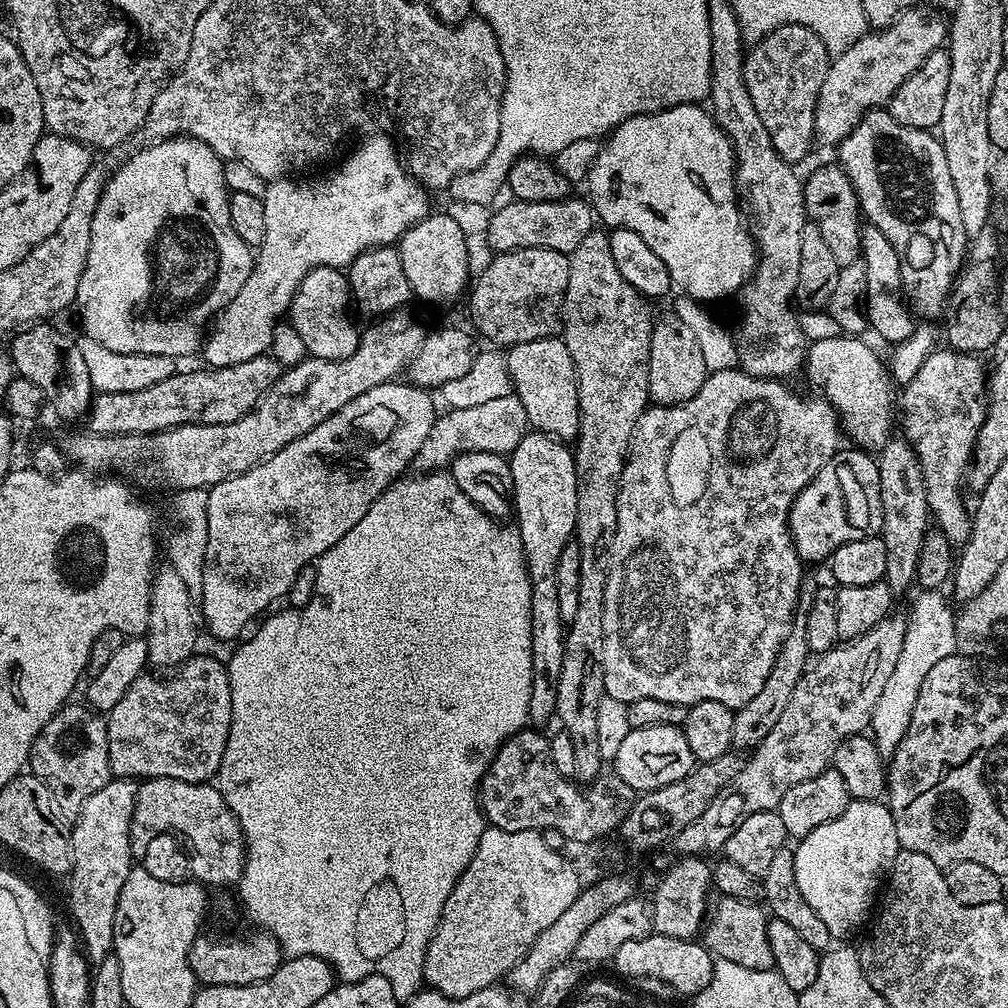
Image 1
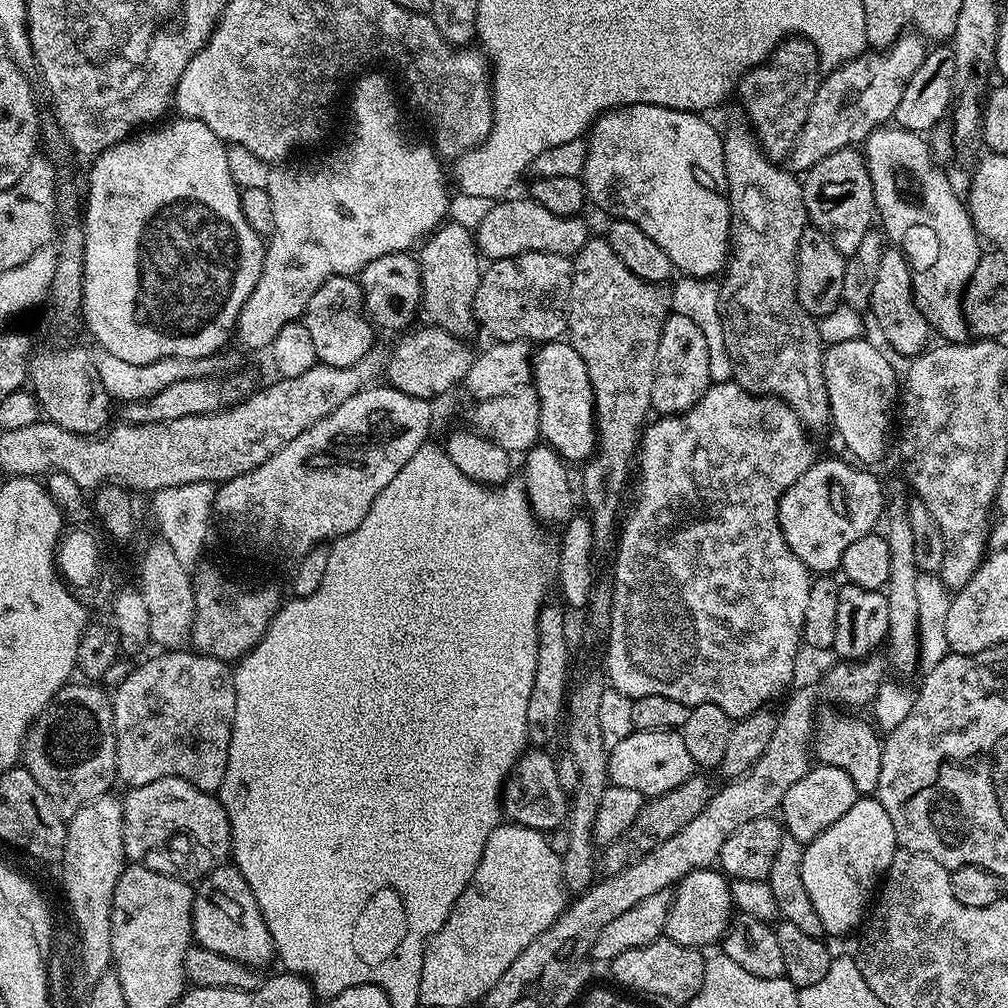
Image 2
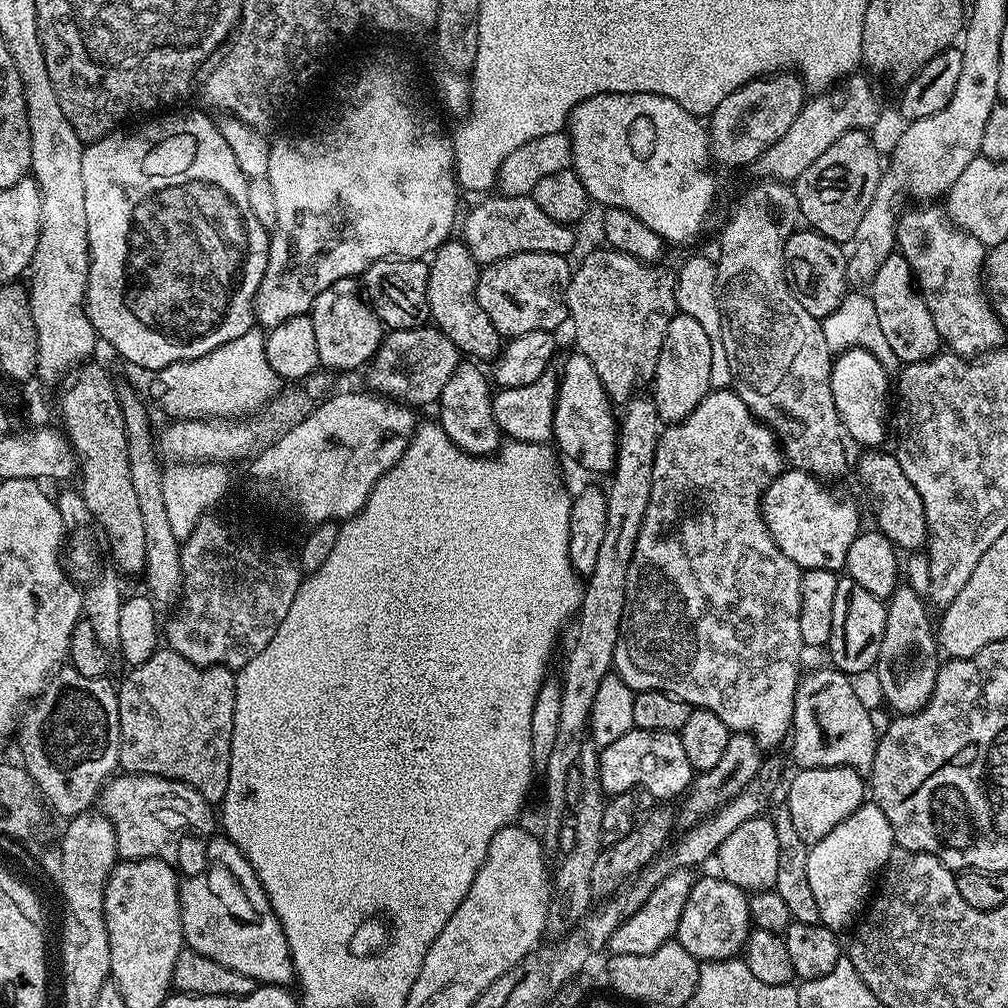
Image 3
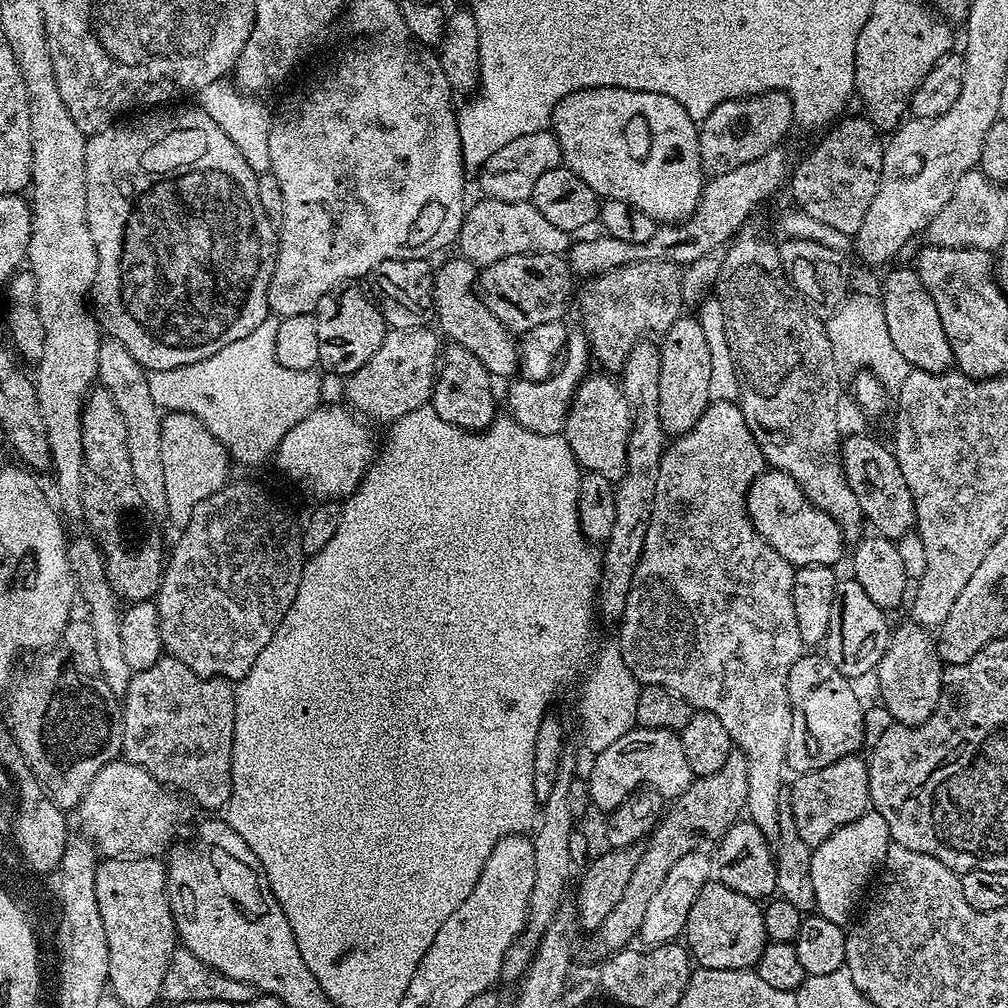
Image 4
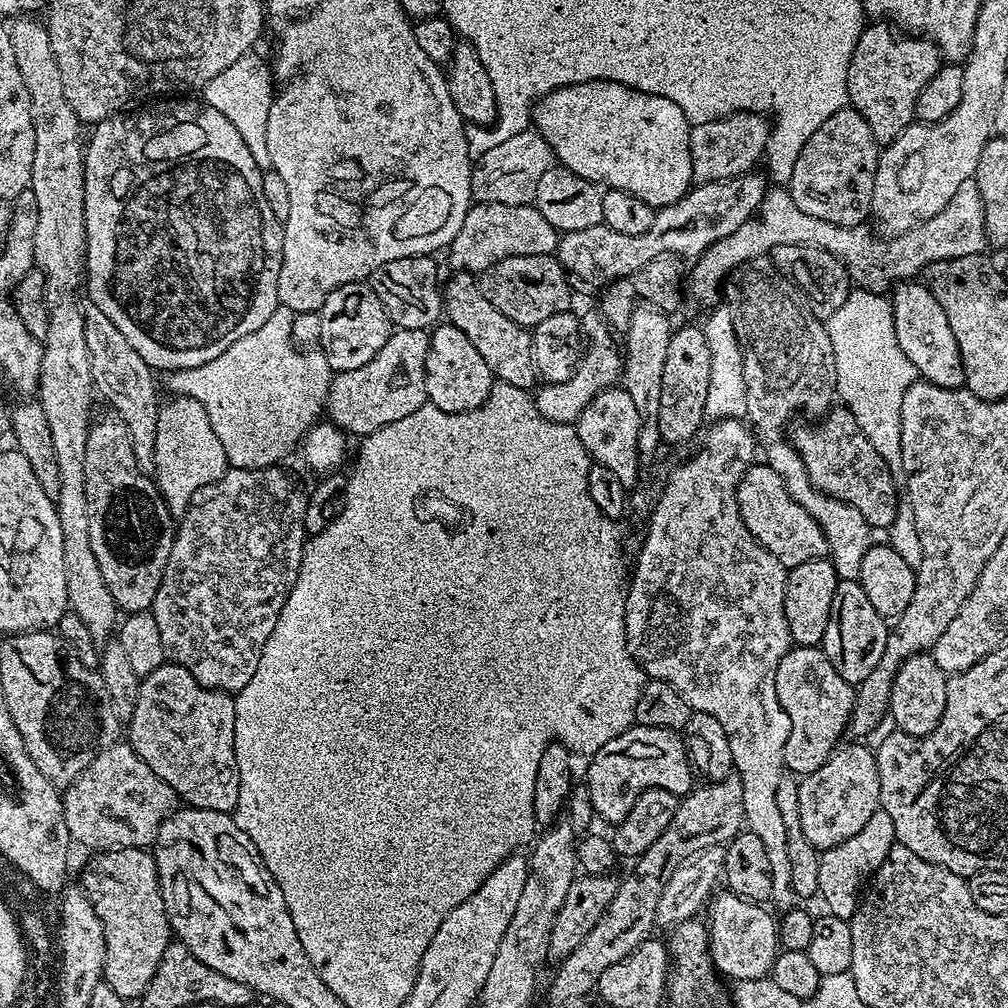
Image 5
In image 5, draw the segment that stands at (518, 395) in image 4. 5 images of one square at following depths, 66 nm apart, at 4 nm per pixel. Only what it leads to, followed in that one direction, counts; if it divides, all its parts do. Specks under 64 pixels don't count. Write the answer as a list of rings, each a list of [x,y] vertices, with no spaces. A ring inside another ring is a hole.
[[[573,291],[571,296],[571,306],[569,311],[580,320],[581,335],[586,337],[590,346],[585,347],[581,360],[577,364],[576,371],[571,378],[563,380],[561,383],[545,383],[539,392],[535,393],[534,399],[539,408],[539,412],[547,416],[550,420],[557,420],[559,424],[575,425],[579,420],[582,410],[586,408],[590,401],[598,393],[604,392],[607,388],[617,387],[624,378],[625,357],[621,347],[617,346],[612,333],[613,329],[608,320],[602,316],[601,311],[597,308],[587,309],[584,304],[585,293],[583,291]],[[604,354],[604,355],[603,355]],[[605,362],[605,363],[604,363]],[[604,363],[599,372],[598,364]]]

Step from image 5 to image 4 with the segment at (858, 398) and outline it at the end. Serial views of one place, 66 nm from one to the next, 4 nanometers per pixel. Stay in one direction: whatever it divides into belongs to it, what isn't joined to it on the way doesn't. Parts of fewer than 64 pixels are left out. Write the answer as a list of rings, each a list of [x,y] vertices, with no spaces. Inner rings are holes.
[[[853,291],[840,309],[827,317],[826,327],[832,353],[845,369],[867,370],[880,381],[881,389],[884,390],[898,390],[902,382],[906,382],[910,365],[906,358],[902,358],[902,354],[898,354],[898,346],[894,346],[890,330],[886,330],[884,301],[879,295]]]

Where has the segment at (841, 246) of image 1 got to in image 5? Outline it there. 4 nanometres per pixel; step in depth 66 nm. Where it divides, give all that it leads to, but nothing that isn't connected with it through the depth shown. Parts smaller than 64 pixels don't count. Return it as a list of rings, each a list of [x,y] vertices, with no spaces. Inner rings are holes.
[[[851,106],[840,108],[802,146],[798,162],[794,162],[794,174],[790,191],[798,210],[814,214],[840,228],[855,228],[869,219],[874,194],[876,171],[880,165],[881,145],[874,138],[874,130]]]

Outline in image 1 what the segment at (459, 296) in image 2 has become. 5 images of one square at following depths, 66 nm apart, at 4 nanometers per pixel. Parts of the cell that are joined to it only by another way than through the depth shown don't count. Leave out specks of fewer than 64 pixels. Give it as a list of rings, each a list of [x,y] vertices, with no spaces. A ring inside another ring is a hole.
[[[435,212],[410,226],[410,230],[401,234],[398,241],[402,270],[406,270],[406,280],[410,282],[412,295],[417,301],[425,300],[428,304],[452,300],[470,284],[468,244],[464,241],[464,228],[454,217],[444,212]]]

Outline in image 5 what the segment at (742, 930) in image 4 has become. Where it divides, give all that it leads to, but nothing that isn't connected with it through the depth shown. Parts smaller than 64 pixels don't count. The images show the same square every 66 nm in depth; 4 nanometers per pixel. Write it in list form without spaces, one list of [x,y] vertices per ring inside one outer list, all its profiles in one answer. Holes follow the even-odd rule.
[[[727,890],[711,897],[711,908],[712,913],[706,916],[708,943],[719,973],[726,978],[729,976],[732,982],[767,977],[781,951],[777,917],[772,917],[763,903],[744,900]]]

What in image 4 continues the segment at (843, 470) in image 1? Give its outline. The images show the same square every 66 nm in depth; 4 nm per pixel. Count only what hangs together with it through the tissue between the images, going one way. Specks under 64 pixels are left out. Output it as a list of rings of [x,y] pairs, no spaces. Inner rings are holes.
[[[775,470],[761,472],[750,486],[746,506],[756,533],[770,546],[774,546],[774,550],[778,550],[778,554],[782,554],[782,558],[786,558],[786,562],[790,562],[793,568],[819,564],[836,566],[843,556],[845,559],[844,531],[838,522],[834,522],[834,518],[830,518],[830,514],[818,510],[818,506],[810,502],[810,498],[790,474]]]

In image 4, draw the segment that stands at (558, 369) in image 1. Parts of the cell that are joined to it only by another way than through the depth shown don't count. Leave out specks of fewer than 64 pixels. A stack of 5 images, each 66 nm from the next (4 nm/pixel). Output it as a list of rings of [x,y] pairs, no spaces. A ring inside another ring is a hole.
[[[608,374],[589,375],[577,389],[569,406],[568,421],[562,433],[572,445],[576,459],[584,472],[597,472],[609,478],[619,478],[626,466],[626,446],[632,429],[630,406],[621,385]]]

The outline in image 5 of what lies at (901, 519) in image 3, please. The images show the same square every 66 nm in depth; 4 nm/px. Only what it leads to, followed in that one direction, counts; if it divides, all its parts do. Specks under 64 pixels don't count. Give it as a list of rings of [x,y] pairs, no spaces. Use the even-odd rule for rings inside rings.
[[[847,406],[836,407],[829,407],[823,413],[821,424],[802,429],[794,439],[794,447],[800,453],[812,485],[854,506],[873,529],[886,530],[896,517],[898,495],[892,488],[876,488],[876,480],[893,479],[894,473],[887,468],[874,446],[870,446],[852,411]]]

